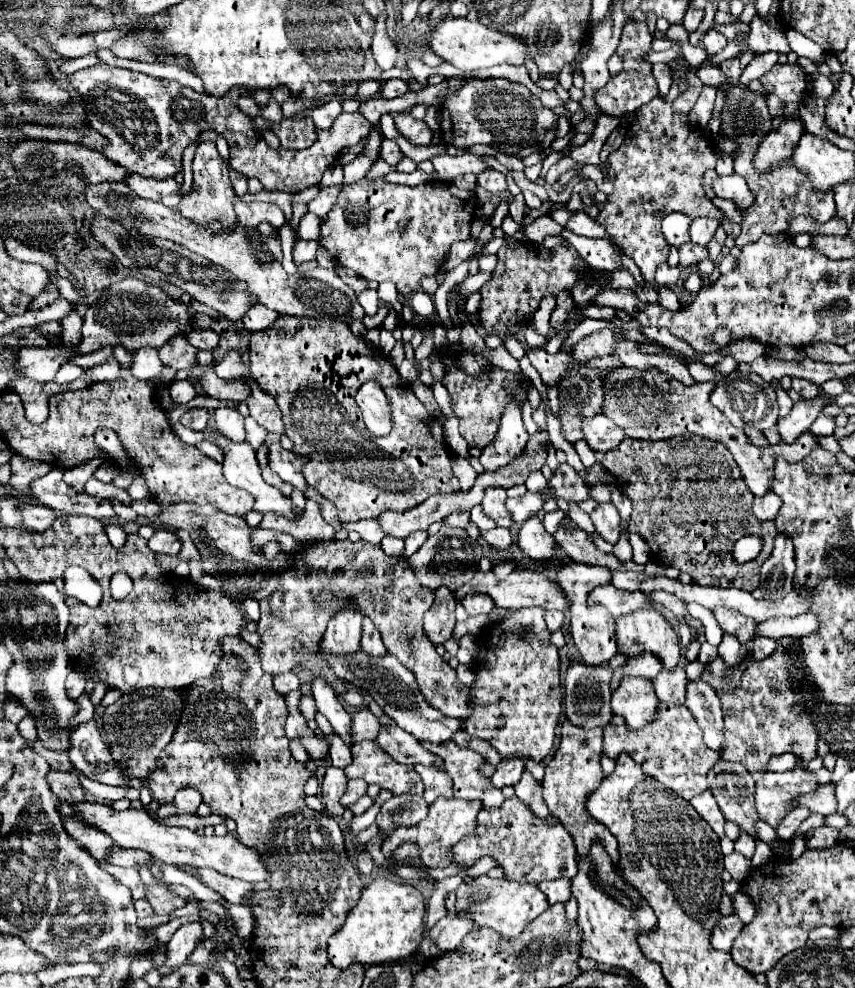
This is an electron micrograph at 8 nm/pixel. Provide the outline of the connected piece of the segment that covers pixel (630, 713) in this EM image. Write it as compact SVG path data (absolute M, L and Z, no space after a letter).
M624 678L624 682L612 692L612 712L624 716L632 730L644 728L656 718L658 696L652 680L646 678Z

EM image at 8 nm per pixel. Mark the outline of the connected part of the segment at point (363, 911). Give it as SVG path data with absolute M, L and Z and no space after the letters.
M378 878L364 888L356 908L348 914L344 928L328 940L328 960L340 970L346 970L354 962L360 962L362 966L402 962L418 952L424 940L424 916L424 896L414 886Z

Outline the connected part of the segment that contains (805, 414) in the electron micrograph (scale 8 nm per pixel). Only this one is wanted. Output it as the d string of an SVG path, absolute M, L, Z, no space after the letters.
M822 394L822 398L816 400L802 400L796 402L790 410L788 416L778 418L776 422L776 430L782 438L784 444L794 444L808 428L810 424L820 416L820 410L830 404L834 398L830 398L828 394Z

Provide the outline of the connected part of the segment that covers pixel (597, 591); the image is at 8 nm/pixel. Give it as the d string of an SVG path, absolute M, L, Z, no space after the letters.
M612 584L594 588L592 596L588 600L604 604L612 612L612 616L624 616L624 614L636 612L636 610L650 610L650 598L646 594L620 590Z

